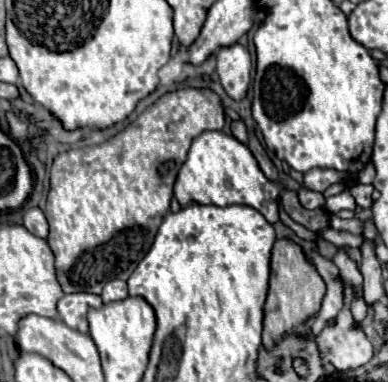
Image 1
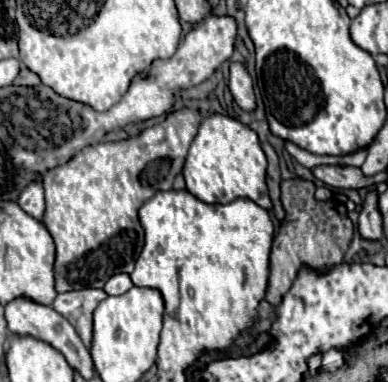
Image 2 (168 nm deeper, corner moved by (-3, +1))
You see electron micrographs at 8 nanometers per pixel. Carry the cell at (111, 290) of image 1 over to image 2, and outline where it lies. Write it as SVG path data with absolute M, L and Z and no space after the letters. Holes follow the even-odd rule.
M116 273L114 277L110 277L110 279L106 281L104 291L106 291L108 295L122 295L122 293L126 293L126 291L132 289L132 287L134 287L134 283L130 281L130 275L128 275L128 273Z

